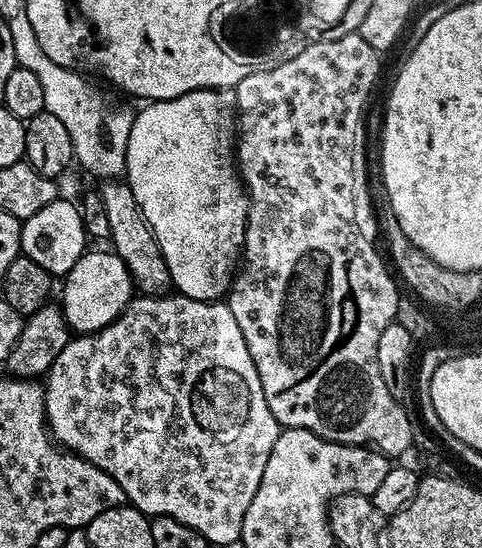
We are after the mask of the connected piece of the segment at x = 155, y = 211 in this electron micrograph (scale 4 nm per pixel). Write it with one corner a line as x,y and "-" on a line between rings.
198,88
189,94
181,94
177,98
168,100
153,100
142,105
143,109
135,112
133,130
129,134
129,146
127,147
127,170
125,183
131,188
133,197
136,198
137,206
160,247
161,254
165,260
171,275
174,291
181,296
188,296
194,300
210,300
219,302
226,297
232,279
237,271
237,265
241,260
243,250
243,239
247,229
247,190
237,175
237,161
233,155
235,141
237,139
237,113
235,111
235,93
231,90
220,90
218,88

